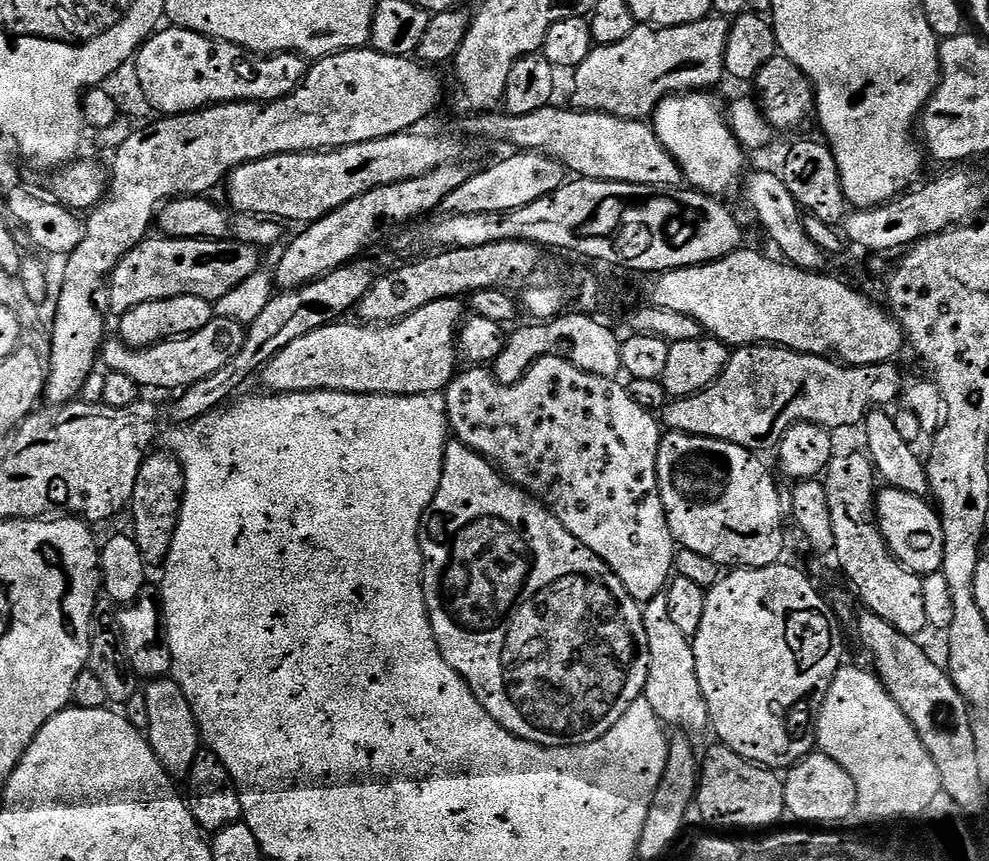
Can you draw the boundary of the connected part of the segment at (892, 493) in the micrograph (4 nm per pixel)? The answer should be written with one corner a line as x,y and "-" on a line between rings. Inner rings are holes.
885,487
877,495
874,520
889,550
908,569
923,578
944,567
944,531
939,511
925,497
906,494
897,488

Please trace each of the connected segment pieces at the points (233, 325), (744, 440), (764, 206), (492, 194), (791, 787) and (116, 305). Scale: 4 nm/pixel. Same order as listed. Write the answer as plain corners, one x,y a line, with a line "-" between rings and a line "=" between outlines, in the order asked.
213,318
206,326
202,326
202,330
191,332
188,336
181,336
171,340
162,340
159,344
153,344
151,348
142,348
133,350
127,344
119,339
109,339
102,348
102,364
109,372
121,372
130,378
134,378
134,382
140,385
141,389
148,388
176,388
175,390
183,390
189,385
206,379
208,375
214,374
220,370
222,366
231,361
238,354
240,347
243,346
245,325
239,324
236,318
=
740,346
729,355
728,365
709,388
668,402
672,404
665,406
662,424
674,432
718,438
753,450
775,445
794,424
821,424
829,430
857,427
873,408
901,399
906,383
898,365
845,366
828,356
793,352
791,348
=
749,171
742,180
742,192
744,188
744,200
752,207
758,223
764,227
764,232
776,243
776,248
781,252
789,264
796,268
805,268
808,272
819,272
825,266
826,254
822,249
810,242
810,234
806,234
802,223
802,209
800,203
786,190
786,182
779,171
776,172
752,172
=
517,151
516,156
508,156
481,172
473,171
444,199
443,211
449,216
458,214
490,214
491,212
509,212
518,210
554,190
558,190
566,182
566,169
563,164
546,156
542,152
=
809,754
803,760
791,765
787,769
788,776
783,777
784,806
789,817
796,820
809,820
812,826
832,826
835,820
844,820
855,813
858,793
856,780
844,765
839,764
833,756
823,754
=
145,238
138,247
130,250
130,254
123,256
106,281
108,304
116,311
116,314
129,312
134,306
142,306
142,302
154,302
179,296
193,296
214,302
226,294
230,294
230,290
234,290
234,286
246,282
246,278
250,278
250,274
261,271
262,268
261,253
258,249
249,244
239,244
237,240
152,239

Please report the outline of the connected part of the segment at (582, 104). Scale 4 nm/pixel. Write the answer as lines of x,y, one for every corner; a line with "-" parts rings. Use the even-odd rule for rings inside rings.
705,18
693,24
673,28
637,26
622,42
593,47
589,56
574,69
576,89
571,103
585,112
605,112
627,120
644,120
651,117
667,96
682,92
699,92
711,89
720,79
725,79
724,55
728,41
729,21
724,18

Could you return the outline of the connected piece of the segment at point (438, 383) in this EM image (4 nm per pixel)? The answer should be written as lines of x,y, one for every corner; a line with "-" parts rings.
463,299
430,302
404,320
383,326
333,322
294,338
262,368
269,393
365,392
375,396
417,396
444,392
457,375
456,337
466,316

